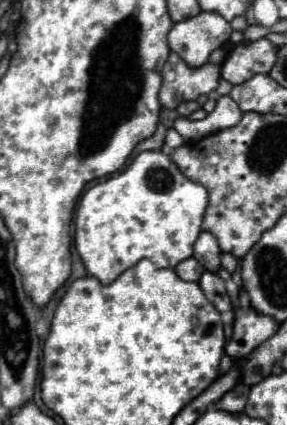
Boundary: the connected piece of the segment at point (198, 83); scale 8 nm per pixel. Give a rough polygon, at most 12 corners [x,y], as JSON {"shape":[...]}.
{"shape":[[171,52],[161,70],[161,106],[211,94],[215,64],[191,68]]}

